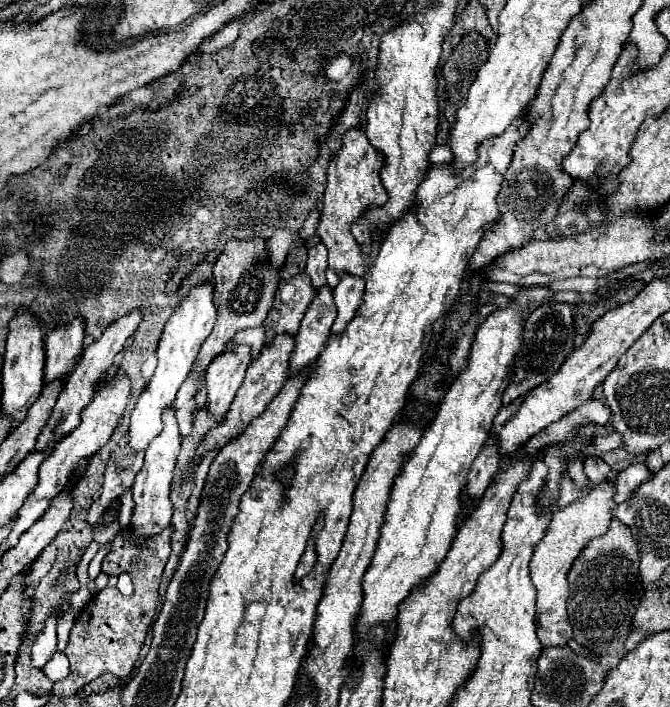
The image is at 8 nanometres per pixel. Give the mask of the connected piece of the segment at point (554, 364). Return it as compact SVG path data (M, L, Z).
M550 303L532 311L524 323L522 347L514 357L510 383L502 395L502 405L512 403L516 397L526 395L542 381L548 381L562 367L572 349L574 349L574 321L572 321L572 307L568 303Z

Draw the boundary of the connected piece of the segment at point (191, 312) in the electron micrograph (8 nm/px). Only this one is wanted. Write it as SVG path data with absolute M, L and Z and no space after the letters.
M204 283L200 287L194 287L188 297L176 307L174 315L168 319L168 323L164 325L164 331L162 331L162 337L160 337L160 343L158 343L158 351L156 351L156 357L158 357L158 365L156 365L156 371L146 387L146 391L140 395L132 415L130 415L130 429L128 429L128 445L138 453L144 453L146 447L150 445L150 441L162 433L162 411L166 407L170 407L174 403L174 397L180 389L180 385L186 381L196 357L198 357L198 351L202 347L202 343L206 341L206 337L210 335L212 327L214 327L214 321L218 317L218 307L214 305L214 299L212 299L212 283Z

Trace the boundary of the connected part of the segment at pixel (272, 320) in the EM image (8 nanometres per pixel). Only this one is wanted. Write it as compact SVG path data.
M300 273L296 277L280 279L274 293L274 305L264 321L266 341L270 345L276 335L296 335L298 325L314 299L314 289L310 289L310 279Z

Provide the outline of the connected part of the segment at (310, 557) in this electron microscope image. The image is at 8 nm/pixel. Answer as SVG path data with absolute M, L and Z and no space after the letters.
M310 539L310 547L308 547L308 549L306 549L306 553L302 555L302 561L300 561L298 569L296 569L296 577L298 577L298 579L302 579L302 575L306 575L306 573L314 567L316 553L314 553L314 545L312 545L312 541L314 541L314 539Z

